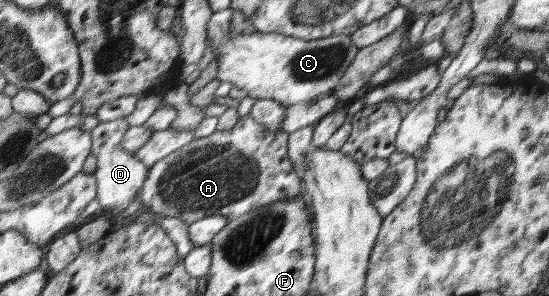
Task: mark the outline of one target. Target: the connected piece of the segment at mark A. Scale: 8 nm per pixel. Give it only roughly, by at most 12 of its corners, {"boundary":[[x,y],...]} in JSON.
{"boundary":[[249,115],[161,159],[137,201],[190,224],[304,194]]}

